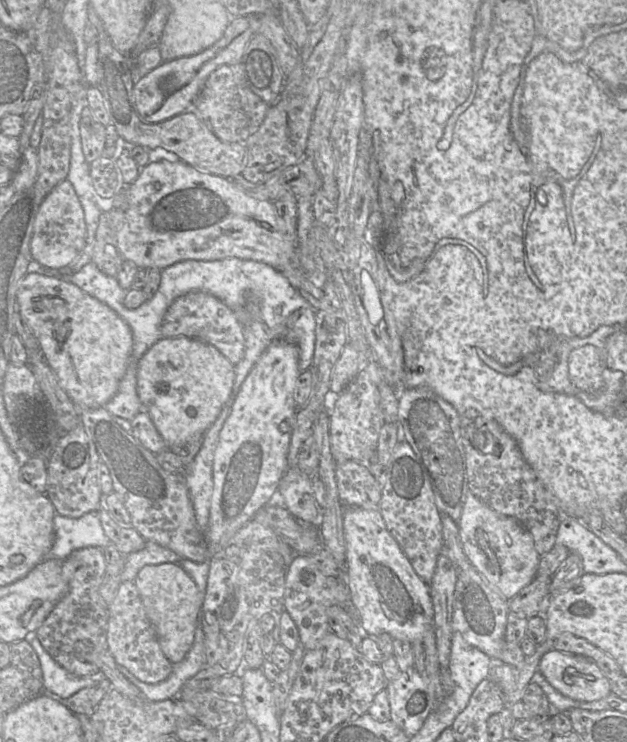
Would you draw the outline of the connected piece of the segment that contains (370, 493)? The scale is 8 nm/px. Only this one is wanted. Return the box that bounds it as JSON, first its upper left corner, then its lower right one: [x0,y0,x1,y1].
[335,460,381,510]

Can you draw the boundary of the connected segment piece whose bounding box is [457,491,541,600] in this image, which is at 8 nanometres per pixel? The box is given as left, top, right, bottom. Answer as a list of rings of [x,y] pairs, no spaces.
[[[468,491],[457,524],[463,551],[469,563],[505,598],[511,600],[536,577],[541,556],[535,549],[532,534],[516,519],[494,511]]]

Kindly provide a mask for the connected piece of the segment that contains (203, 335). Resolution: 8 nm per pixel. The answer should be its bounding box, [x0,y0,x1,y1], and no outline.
[161,291,245,366]

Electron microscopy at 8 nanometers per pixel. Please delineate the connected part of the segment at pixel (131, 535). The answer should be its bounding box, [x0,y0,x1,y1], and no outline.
[97,504,146,556]

